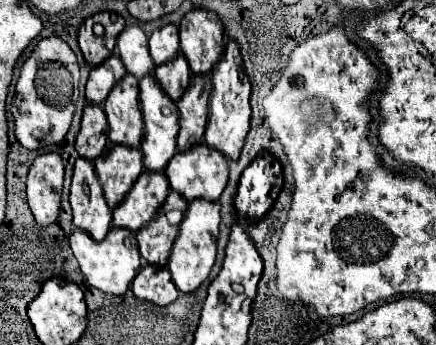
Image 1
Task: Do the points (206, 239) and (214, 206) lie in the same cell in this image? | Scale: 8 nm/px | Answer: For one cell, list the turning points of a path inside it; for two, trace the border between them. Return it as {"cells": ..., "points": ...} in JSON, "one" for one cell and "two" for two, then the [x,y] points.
{"cells":"one","points":[[196,237]]}

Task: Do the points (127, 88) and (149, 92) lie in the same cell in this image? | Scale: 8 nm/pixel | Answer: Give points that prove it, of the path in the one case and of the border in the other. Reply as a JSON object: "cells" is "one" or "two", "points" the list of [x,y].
{"cells":"two","points":[[139,80],[139,104],[144,122],[141,148]]}

